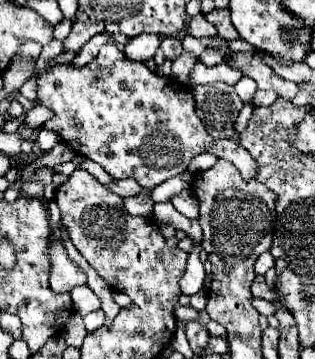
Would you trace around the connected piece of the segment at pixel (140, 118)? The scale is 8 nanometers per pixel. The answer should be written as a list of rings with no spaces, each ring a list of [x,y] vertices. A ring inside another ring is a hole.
[[[113,42],[101,46],[93,62],[85,66],[57,64],[55,68],[51,68],[51,72],[43,74],[37,86],[37,100],[55,114],[51,120],[45,122],[47,130],[57,132],[63,142],[67,142],[77,154],[83,154],[85,158],[101,164],[101,168],[113,178],[135,178],[145,190],[153,190],[165,180],[183,174],[189,162],[201,152],[211,152],[217,158],[229,160],[241,172],[241,178],[245,182],[257,176],[257,162],[249,152],[245,152],[245,148],[239,146],[239,142],[215,140],[207,134],[205,126],[195,114],[195,102],[189,88],[181,86],[173,78],[155,74],[139,62],[129,62]]]

